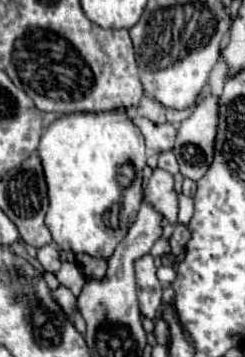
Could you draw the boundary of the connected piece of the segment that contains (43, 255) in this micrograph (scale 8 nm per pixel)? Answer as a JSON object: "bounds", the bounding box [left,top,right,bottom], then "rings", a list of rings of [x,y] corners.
{"bounds":[38,245,62,273],"rings":[[[44,245],[42,249],[38,249],[38,261],[42,263],[42,267],[48,273],[56,273],[60,269],[60,265],[62,265],[58,247],[56,245]]]}

